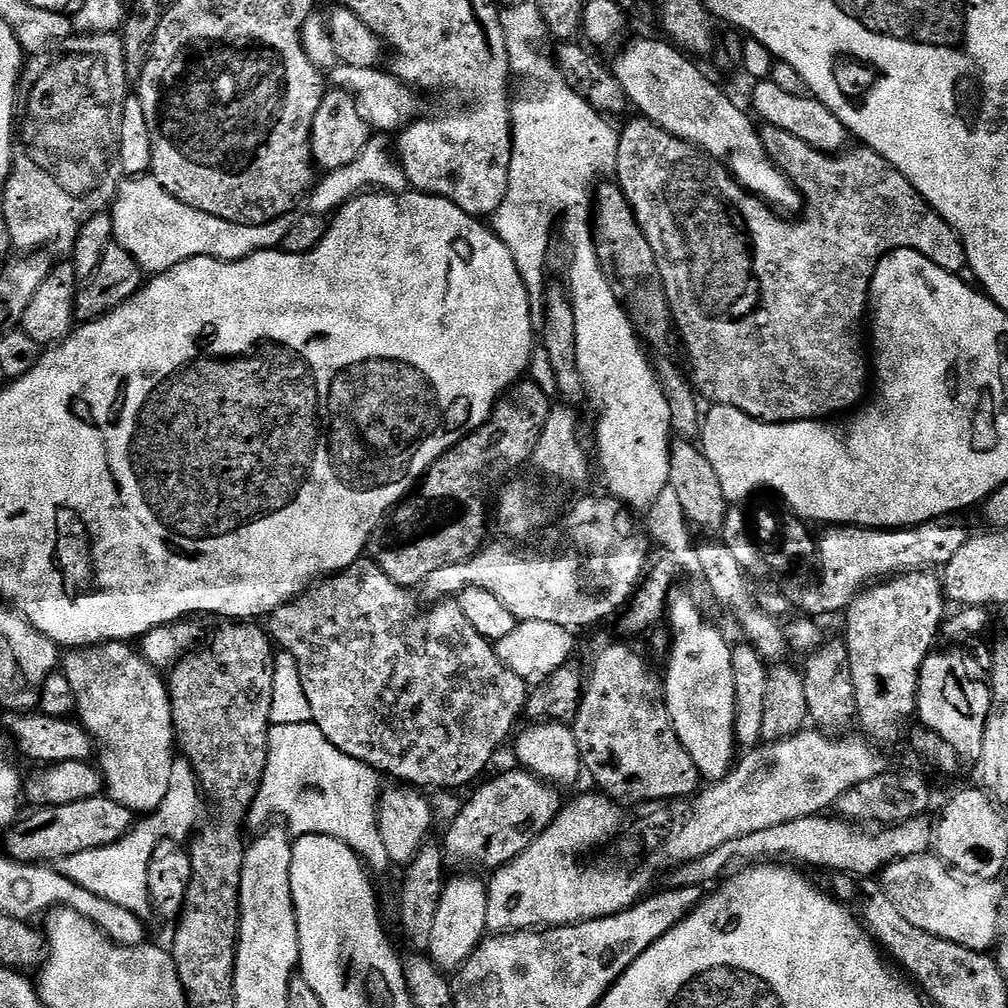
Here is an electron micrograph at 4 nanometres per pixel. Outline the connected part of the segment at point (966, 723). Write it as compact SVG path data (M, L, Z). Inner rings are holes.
M933 651L922 662L916 711L923 727L948 744L961 761L975 762L982 754L982 738L991 708L991 690L987 683L968 677L968 664L956 652Z

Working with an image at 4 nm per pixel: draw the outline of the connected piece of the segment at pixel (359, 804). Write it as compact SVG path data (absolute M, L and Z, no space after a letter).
M273 724L268 730L266 770L262 774L262 782L256 800L252 803L252 810L248 813L247 823L260 830L269 822L275 821L272 820L275 816L281 816L282 819L288 820L284 822L293 837L318 834L341 840L353 848L373 873L384 872L387 868L391 869L393 863L386 854L386 845L382 842L376 817L376 809L380 806L382 795L380 780L382 781L381 773L366 766L366 762L350 758L350 754L342 754L342 750L338 750L338 746L334 746L334 742L330 742L330 738L326 738L326 734L322 734L322 730L316 724Z

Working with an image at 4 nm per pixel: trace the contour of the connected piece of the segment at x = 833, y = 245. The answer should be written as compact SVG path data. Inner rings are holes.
M635 119L630 121L625 128L619 129L620 141L618 142L614 176L634 210L634 218L638 218L638 226L642 226L642 234L646 234L646 242L650 242L650 250L654 250L660 280L664 283L668 304L672 307L675 331L678 333L679 339L680 336L684 339L684 348L688 351L689 362L692 363L690 380L697 393L705 401L708 399L709 405L734 406L745 412L750 418L762 420L765 424L793 424L795 420L823 421L825 418L836 418L855 409L865 399L865 397L863 398L864 379L867 376L869 379L870 376L870 364L866 359L865 349L863 352L860 347L863 344L865 347L866 344L866 313L870 308L872 279L878 262L888 252L899 248L909 248L918 250L918 254L930 258L930 262L942 266L942 270L957 274L963 273L968 259L958 234L925 202L922 194L918 194L918 190L914 190L914 186L910 186L907 178L898 174L898 170L894 170L894 166L890 166L890 162L886 162L886 158L882 158L882 154L869 148L849 147L847 150L841 151L837 158L835 155L820 152L814 146L802 142L802 138L794 138L794 134L786 134L786 130L761 127L759 134L768 151L768 157L775 160L779 168L788 175L790 182L802 197L802 215L799 218L789 218L765 204L759 196L745 192L727 167L716 161L713 156L707 156L701 148L696 148L688 141L679 140L676 136L670 135L666 130L659 128L653 120Z

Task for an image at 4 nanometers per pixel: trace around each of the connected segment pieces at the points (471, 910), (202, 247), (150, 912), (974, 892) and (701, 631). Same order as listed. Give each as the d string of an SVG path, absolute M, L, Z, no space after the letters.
M468 874L472 876L456 876L447 881L444 886L444 893L442 894L442 902L438 902L438 914L434 918L434 930L430 933L430 942L428 943L428 947L426 949L427 955L430 957L433 964L436 965L437 968L443 970L445 973L452 974L455 973L458 969L460 969L463 964L467 962L470 958L470 954L472 951L479 946L481 940L485 939L486 933L488 932L488 923L486 922L486 904L488 902L488 885L482 879L479 880L479 875L476 874Z
M148 174L125 179L117 187L110 215L115 243L122 245L148 274L165 272L195 256L241 260L254 252L271 252L280 248L290 223L288 216L265 224L235 224L214 218L178 202Z
M176 758L171 769L170 790L167 791L166 798L159 809L145 815L141 819L144 821L141 824L139 821L132 831L125 834L118 842L114 842L110 846L102 846L98 850L86 850L82 854L74 854L65 860L57 860L54 867L57 872L70 878L70 882L82 886L82 890L90 890L92 894L98 894L100 898L106 898L108 902L114 902L116 906L122 906L124 910L130 910L140 920L151 922L152 919L157 919L158 913L152 907L152 899L150 898L150 882L148 881L150 858L154 858L154 850L158 850L158 846L164 840L184 842L197 831L198 825L201 823L200 800L202 804L200 784L196 780L196 771L192 769L192 763L183 758Z
M931 851L887 864L878 876L888 900L898 906L902 918L926 934L949 940L975 952L995 949L1000 939L1000 892L996 880L980 880L949 868Z
M679 592L666 608L666 624L672 627L672 641L666 660L668 673L664 672L662 676L664 700L668 704L674 730L701 777L708 782L719 782L728 775L738 752L730 644L700 613L699 606L686 593Z

